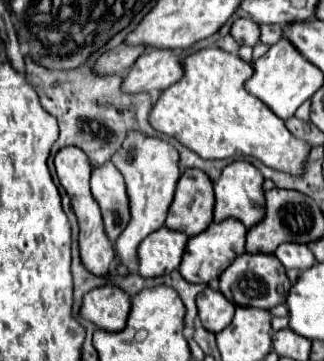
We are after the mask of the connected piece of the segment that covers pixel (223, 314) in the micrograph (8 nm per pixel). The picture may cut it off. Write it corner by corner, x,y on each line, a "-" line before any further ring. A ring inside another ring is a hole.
204,287
204,291
196,297
196,307
204,329
210,333
220,333
234,317
234,305
220,291
210,287

